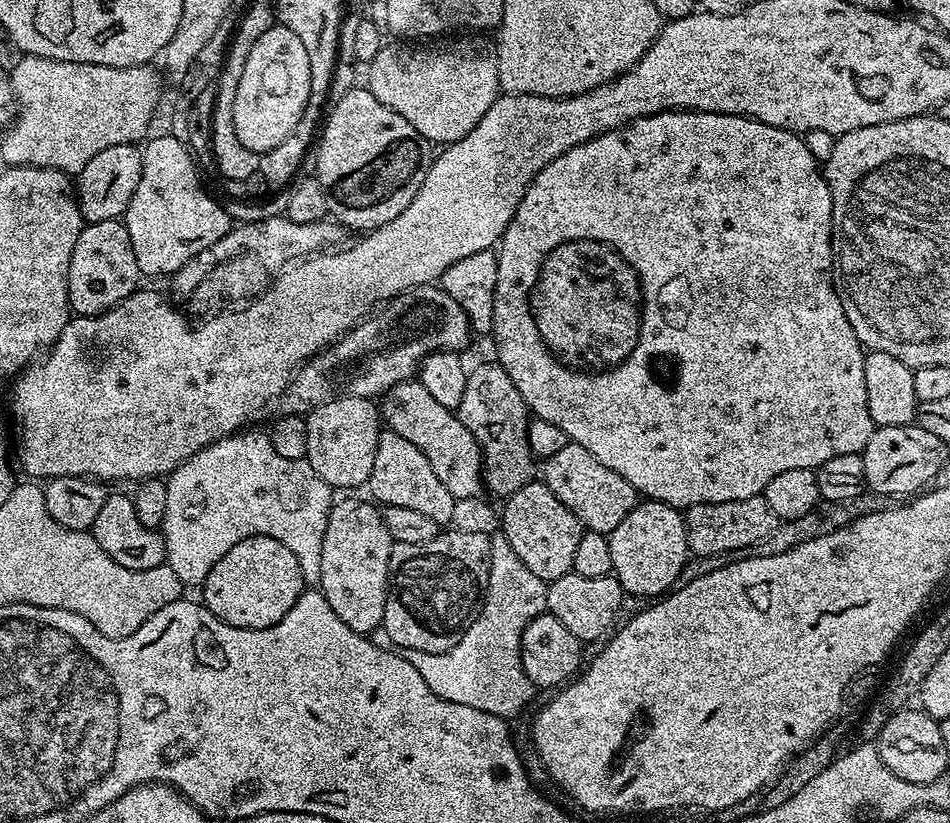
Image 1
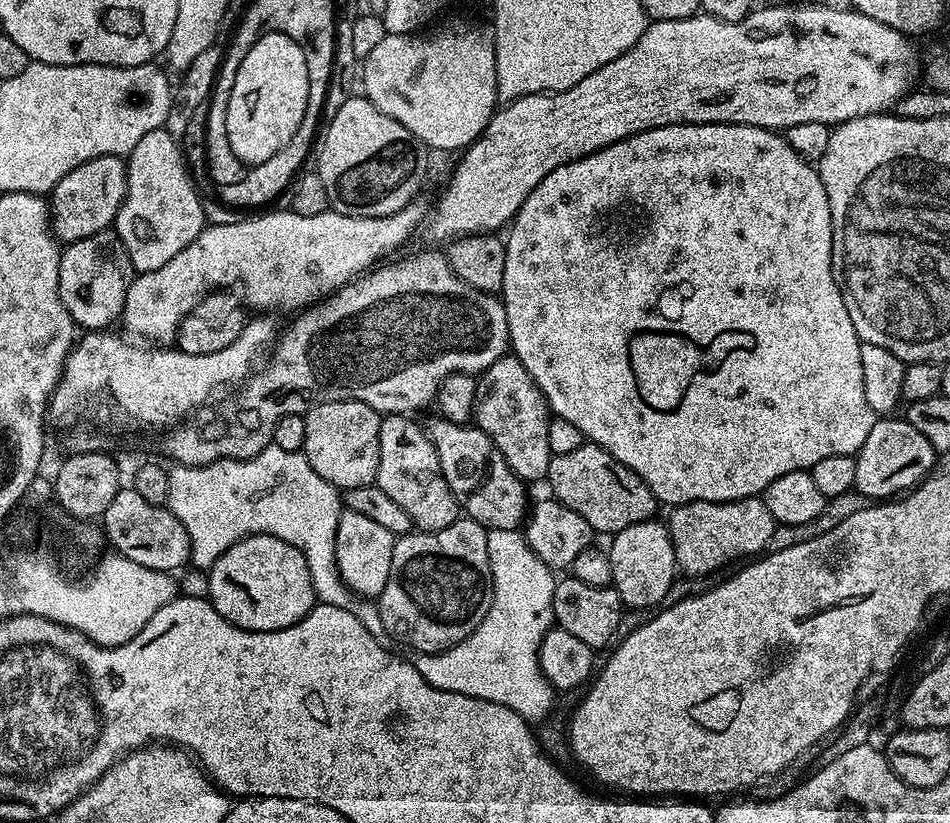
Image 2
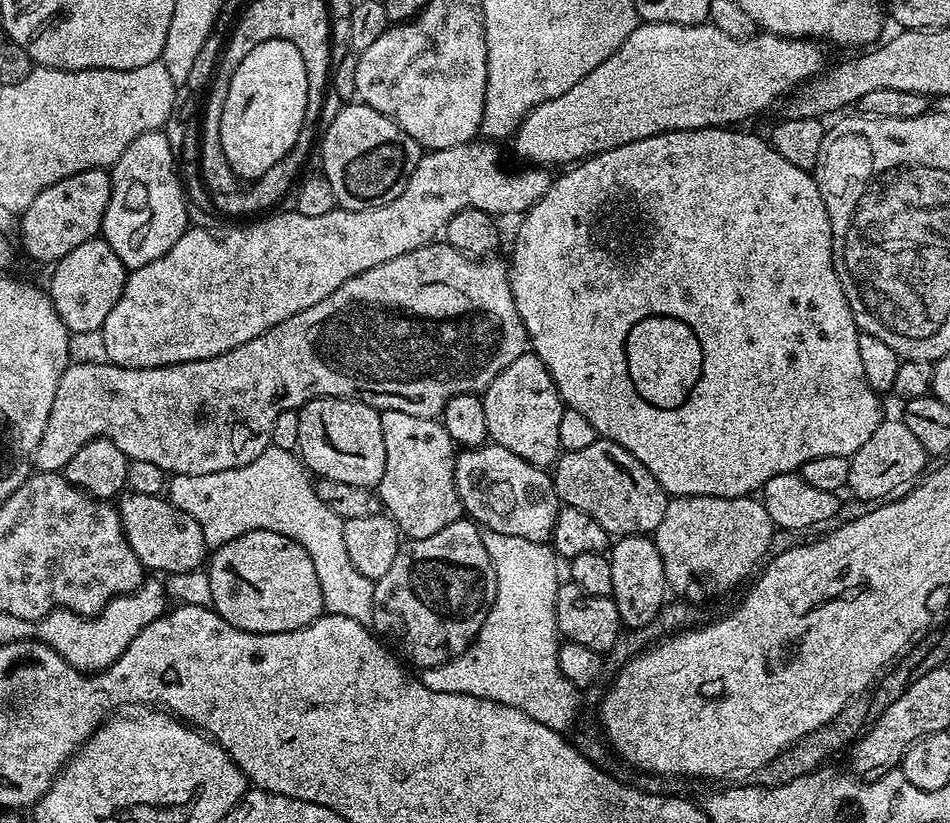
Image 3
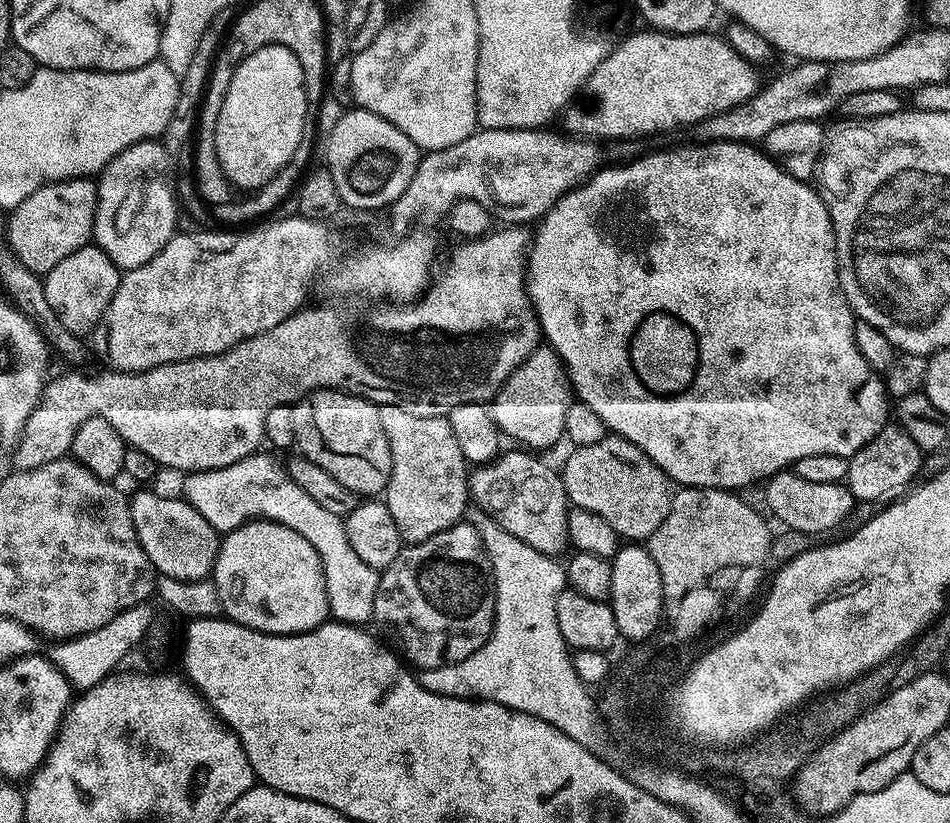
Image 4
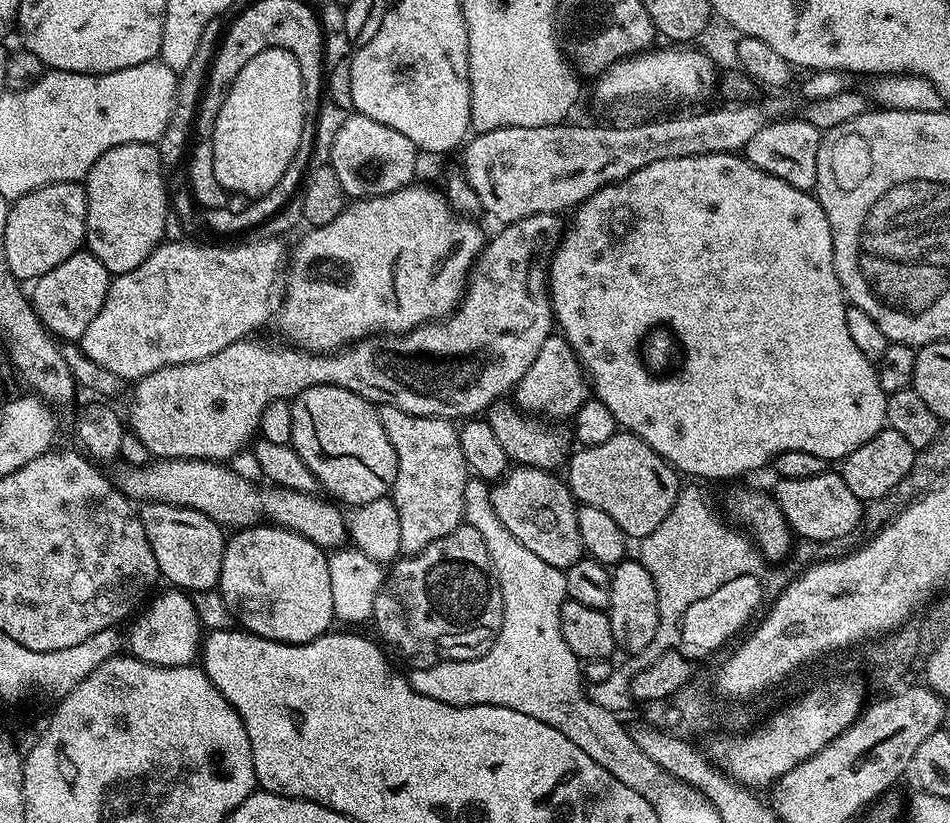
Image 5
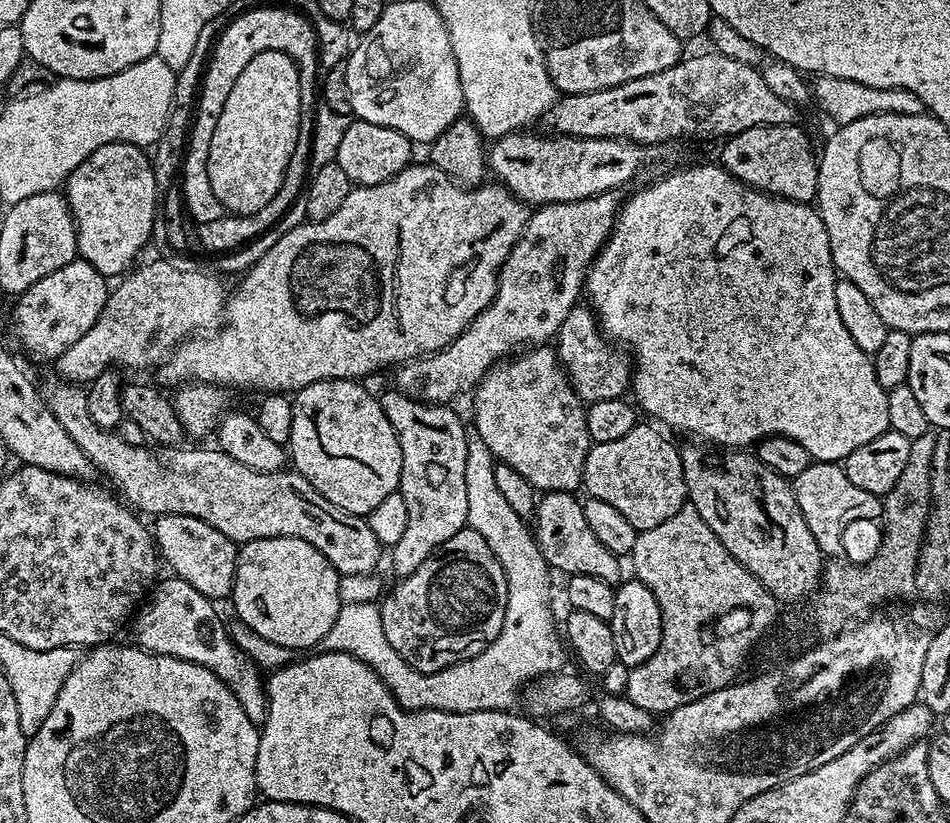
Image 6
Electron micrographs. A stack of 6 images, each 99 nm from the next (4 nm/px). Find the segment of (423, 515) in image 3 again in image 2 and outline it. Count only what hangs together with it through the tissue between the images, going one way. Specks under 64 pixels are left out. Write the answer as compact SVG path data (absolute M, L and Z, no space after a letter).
M388 414L381 419L378 434L378 470L374 483L406 514L421 532L437 532L450 526L461 515L450 486L438 466L438 454L430 442L427 431L415 424L408 414Z

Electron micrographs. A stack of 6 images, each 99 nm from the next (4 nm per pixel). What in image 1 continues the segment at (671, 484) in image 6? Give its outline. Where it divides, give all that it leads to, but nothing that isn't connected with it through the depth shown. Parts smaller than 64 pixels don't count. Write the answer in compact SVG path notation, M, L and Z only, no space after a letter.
M571 442L543 461L542 482L589 532L612 532L614 526L618 526L618 522L622 522L622 518L626 518L638 503L638 493L626 478L622 478L622 474L614 474L614 470L610 470L610 466L602 466L590 450Z

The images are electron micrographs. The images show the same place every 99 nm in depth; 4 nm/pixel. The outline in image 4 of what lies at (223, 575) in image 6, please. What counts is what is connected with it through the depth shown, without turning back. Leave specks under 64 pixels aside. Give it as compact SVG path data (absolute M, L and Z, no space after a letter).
M152 490L131 493L130 503L138 542L146 550L153 568L170 580L204 580L216 565L221 537L187 500L148 491Z

